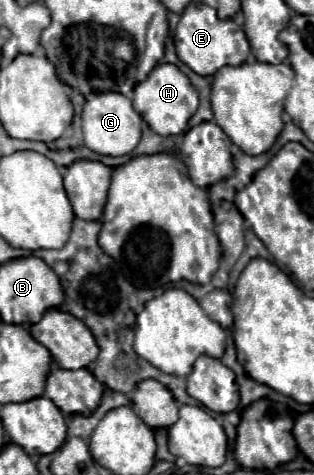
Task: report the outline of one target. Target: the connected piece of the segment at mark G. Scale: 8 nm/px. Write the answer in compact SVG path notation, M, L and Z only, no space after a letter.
M115 91L90 93L85 99L85 108L81 116L85 146L105 156L129 154L141 138L141 124L143 124L143 118L135 112L131 100Z

